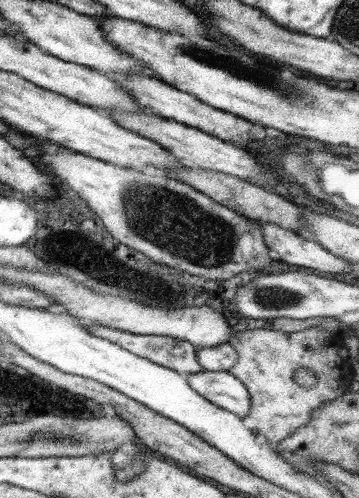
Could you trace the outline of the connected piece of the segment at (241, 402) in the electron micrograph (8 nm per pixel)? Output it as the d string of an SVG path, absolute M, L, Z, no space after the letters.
M202 370L188 375L188 384L206 400L233 412L245 421L250 412L250 393L236 376L228 371Z

